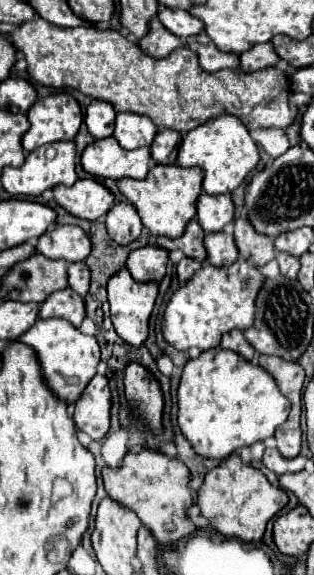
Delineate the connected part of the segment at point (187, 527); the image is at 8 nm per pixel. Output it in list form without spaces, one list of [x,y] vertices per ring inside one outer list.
[[[143,449],[139,453],[129,451],[125,455],[123,467],[103,469],[103,483],[109,497],[119,505],[135,511],[141,523],[153,533],[153,537],[161,545],[173,545],[177,539],[193,535],[197,529],[187,515],[189,507],[193,507],[195,503],[193,493],[189,489],[189,481],[191,473],[179,459],[171,461],[155,449]]]

